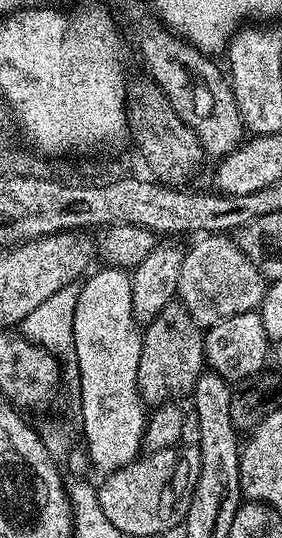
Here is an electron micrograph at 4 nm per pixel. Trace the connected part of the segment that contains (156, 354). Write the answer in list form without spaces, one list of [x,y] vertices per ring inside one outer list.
[[[170,302],[162,306],[162,310],[143,329],[142,335],[144,345],[142,354],[138,358],[138,374],[136,384],[140,387],[140,399],[145,405],[155,406],[175,401],[176,396],[191,393],[196,385],[200,373],[205,371],[206,361],[204,359],[204,333],[205,329],[194,322],[194,318],[179,302]]]

